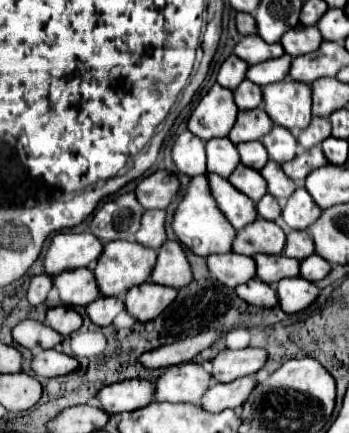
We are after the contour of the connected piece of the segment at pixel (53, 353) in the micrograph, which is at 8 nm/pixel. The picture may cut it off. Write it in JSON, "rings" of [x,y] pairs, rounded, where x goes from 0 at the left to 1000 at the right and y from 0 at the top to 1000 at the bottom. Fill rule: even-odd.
{"rings":[[[120,806],[92,820],[86,848],[115,871],[172,871],[206,861],[223,848],[223,834],[160,806]]]}

